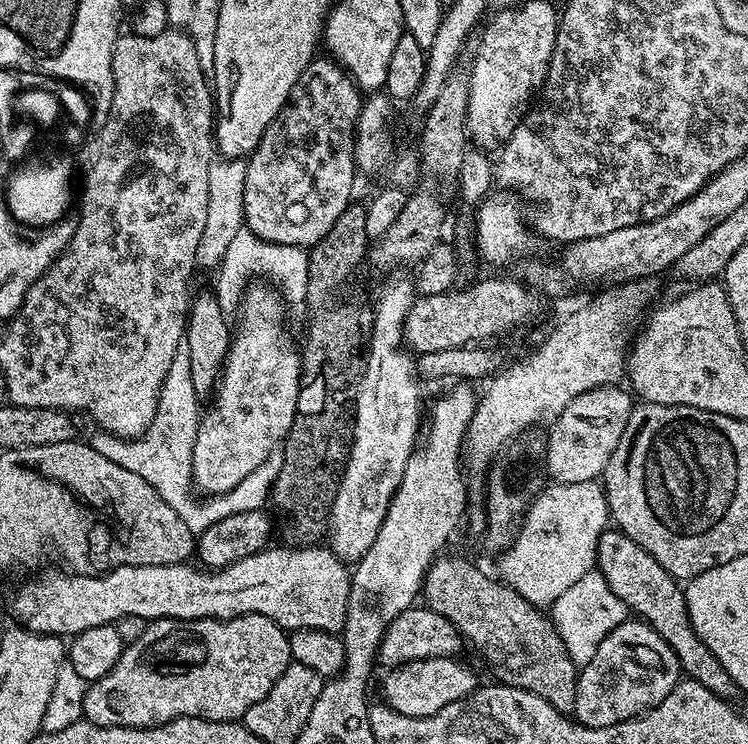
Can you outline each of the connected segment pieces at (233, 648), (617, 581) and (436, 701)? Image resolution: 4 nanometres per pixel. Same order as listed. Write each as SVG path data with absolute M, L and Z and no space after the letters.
M258 613L249 616L235 616L232 620L153 620L147 625L145 632L137 641L129 643L124 653L118 658L114 670L106 674L100 680L93 680L88 685L88 693L84 699L84 719L98 726L123 726L125 728L151 728L158 724L169 724L171 720L177 720L183 716L193 716L203 720L230 720L239 721L254 706L254 702L262 702L266 694L282 678L282 670L286 670L288 664L293 663L292 651L288 645L289 633L280 628L273 620Z
M605 530L596 543L595 567L606 578L616 597L627 604L639 619L647 622L658 634L662 634L662 638L674 650L681 673L687 679L706 686L719 696L729 695L728 688L732 684L730 674L726 674L722 662L718 662L718 658L710 654L710 646L706 646L706 642L698 638L690 622L684 588L669 572L662 570L662 566L658 566L658 562L646 549L638 546L638 542L631 540L625 532Z
M431 656L425 660L415 660L409 664L391 669L384 680L383 703L393 708L398 714L407 716L433 716L442 710L442 706L450 706L450 702L458 702L472 695L478 687L476 676L460 661L451 656Z

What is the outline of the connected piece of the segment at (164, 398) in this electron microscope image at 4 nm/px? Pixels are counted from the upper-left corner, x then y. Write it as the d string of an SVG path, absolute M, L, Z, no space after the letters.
M187 351L177 352L170 370L164 379L164 385L160 388L160 397L156 407L156 415L152 417L150 426L144 435L134 440L121 440L118 436L112 436L109 432L97 431L96 437L90 440L92 448L102 454L102 458L110 458L110 462L118 462L118 466L126 466L126 470L134 470L150 482L170 506L186 522L188 529L193 534L199 534L214 526L214 522L222 522L222 518L230 518L230 514L242 514L246 510L261 510L269 503L274 478L278 478L278 470L284 461L283 451L273 452L271 460L262 462L258 470L250 470L234 490L223 492L221 496L200 498L194 495L192 483L192 443L196 437L196 426L202 415L202 404L194 390L194 382L190 374L190 358Z

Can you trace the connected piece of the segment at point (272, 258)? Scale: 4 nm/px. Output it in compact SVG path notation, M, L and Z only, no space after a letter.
M247 226L240 228L238 235L230 241L230 247L226 249L226 258L222 258L220 267L215 273L217 276L214 295L225 314L232 314L232 311L235 313L241 307L244 293L250 284L248 279L255 272L265 272L269 276L267 279L278 286L279 291L289 301L303 301L308 285L308 252L298 246L266 242L255 236Z

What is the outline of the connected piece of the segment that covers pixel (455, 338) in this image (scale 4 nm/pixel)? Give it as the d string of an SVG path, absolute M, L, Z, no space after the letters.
M492 276L489 280L470 285L462 292L451 290L429 296L417 295L406 314L404 344L413 353L419 354L466 348L491 341L488 340L491 336L500 336L511 328L520 328L539 314L542 296L535 287L532 288L527 288L520 280Z

